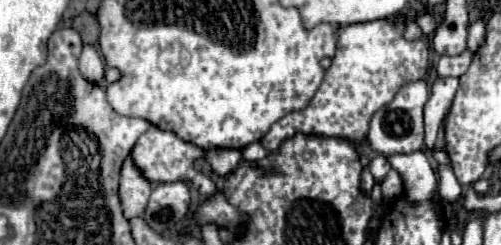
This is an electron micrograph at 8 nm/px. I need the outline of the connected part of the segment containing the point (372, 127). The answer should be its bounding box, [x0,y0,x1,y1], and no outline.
[369,80,429,156]

